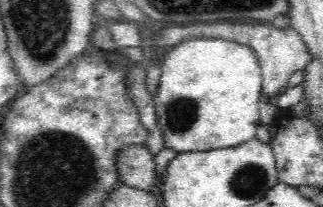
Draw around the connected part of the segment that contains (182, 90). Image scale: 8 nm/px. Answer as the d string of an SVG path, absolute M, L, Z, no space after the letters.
M193 39L171 47L162 59L161 69L161 82L153 105L165 148L179 154L191 150L220 150L257 137L259 127L264 125L259 116L263 77L257 56L249 46L223 39Z

